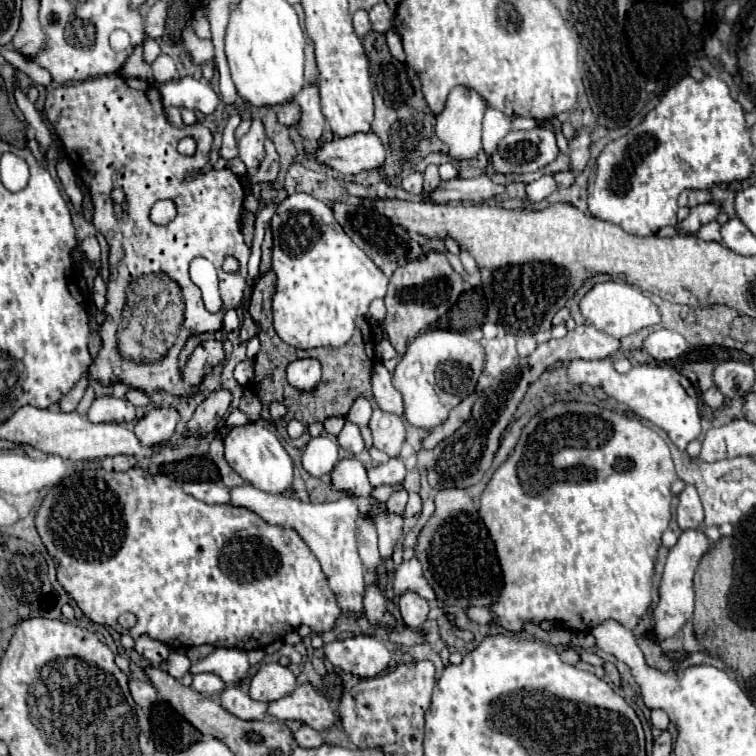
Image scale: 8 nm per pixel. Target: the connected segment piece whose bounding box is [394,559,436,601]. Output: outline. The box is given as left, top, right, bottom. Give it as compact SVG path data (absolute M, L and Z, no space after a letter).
M418 559L402 561L402 565L398 567L398 571L394 575L394 591L400 595L406 589L416 591L420 597L424 597L428 601L436 601L436 593L430 587L430 583L426 581L426 577L422 573L422 565Z

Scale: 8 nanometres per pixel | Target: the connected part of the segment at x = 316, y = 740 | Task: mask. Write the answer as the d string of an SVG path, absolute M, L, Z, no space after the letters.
M302 725L300 731L294 733L294 739L296 739L296 743L298 743L302 749L316 749L316 747L320 747L320 745L324 743L322 737L320 737L320 733L314 731L314 729L308 727L308 725Z

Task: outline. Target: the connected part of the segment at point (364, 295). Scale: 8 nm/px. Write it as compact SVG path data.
M294 193L288 195L276 209L272 221L272 235L274 235L274 247L272 247L272 269L276 273L276 293L274 293L274 301L272 301L272 311L274 311L274 329L278 333L278 337L282 341L286 341L288 345L296 347L296 349L312 349L312 347L340 347L344 345L350 337L352 337L352 329L354 329L354 321L356 317L362 317L368 313L368 305L372 303L372 299L376 297L384 297L386 295L386 275L364 255L364 251L360 251L352 239L348 239L348 235L344 235L344 231L336 225L336 219L332 215L332 209L324 203L314 199L308 193Z

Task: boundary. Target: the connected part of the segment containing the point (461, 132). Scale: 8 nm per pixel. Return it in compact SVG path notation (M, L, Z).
M458 85L448 93L442 113L436 115L436 135L440 141L444 141L448 145L450 155L456 155L456 159L462 161L462 159L472 159L480 151L484 111L486 111L486 103L478 91Z

